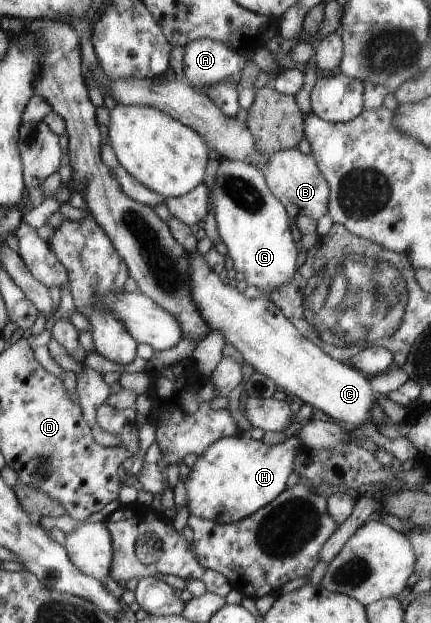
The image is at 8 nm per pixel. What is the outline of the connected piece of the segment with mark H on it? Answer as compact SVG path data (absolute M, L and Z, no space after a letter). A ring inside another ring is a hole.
M243 433L214 441L198 456L184 482L188 513L222 525L236 523L252 515L286 489L301 446L304 447L300 437L294 434L280 445L270 445Z

